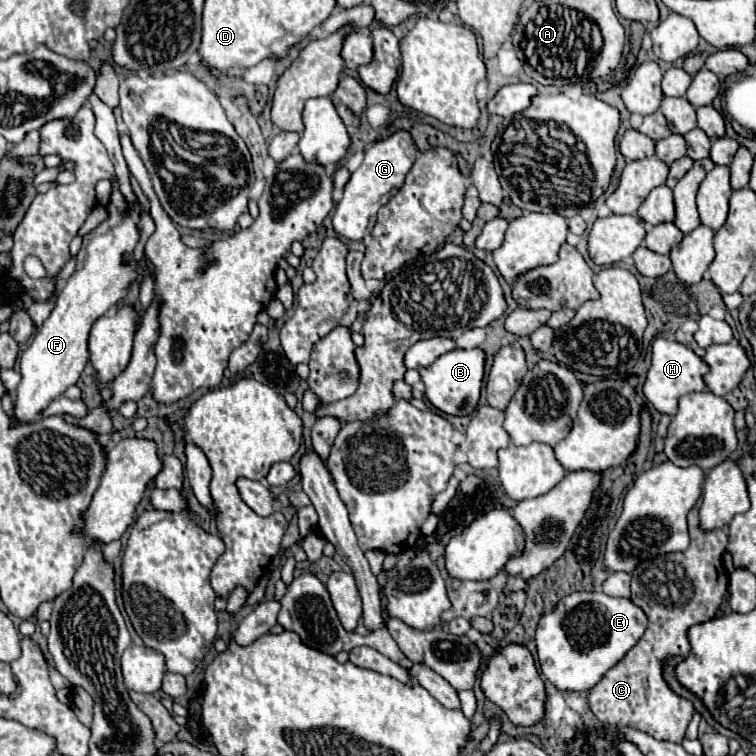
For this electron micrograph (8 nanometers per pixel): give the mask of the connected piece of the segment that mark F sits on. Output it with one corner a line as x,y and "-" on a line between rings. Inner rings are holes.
113,183
113,195
107,207
109,217
97,229
93,229
89,235
83,237
83,247
77,255
75,273
69,277
67,285
57,293
51,315
47,317
47,321
37,331
31,345
23,351
19,359
21,383
15,393
15,405
11,417
13,425
35,423
37,419
41,419
41,413
53,399
57,399
71,385
77,383
89,361
87,337
91,325
99,317
103,317
113,305
119,303
131,281
137,277
133,247
139,241
139,231
135,225
139,221
141,205
137,203
127,217
125,217
125,205
127,203
123,201
119,189
-
123,257
127,257
129,263
123,263

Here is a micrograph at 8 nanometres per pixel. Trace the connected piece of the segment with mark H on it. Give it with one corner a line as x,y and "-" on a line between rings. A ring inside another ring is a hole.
657,337
653,341
653,355
651,355
651,367
647,371
647,381
643,385
643,393
649,399
649,403
659,411
667,415
677,413
677,401
679,397
693,393
693,391
705,391
703,375
709,371
709,367
703,363
701,357
697,357
689,347
677,343
677,341
667,341
663,337

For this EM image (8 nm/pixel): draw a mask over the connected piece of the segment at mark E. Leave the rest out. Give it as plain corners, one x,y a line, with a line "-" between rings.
601,591
565,595
551,613
541,615
535,645
543,677
561,691
589,691
617,665
647,629
645,613
629,599
609,597

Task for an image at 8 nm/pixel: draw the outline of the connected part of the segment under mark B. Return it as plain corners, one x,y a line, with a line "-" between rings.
453,349
441,355
435,363
421,369
421,381
425,383
425,397
429,403
447,415
471,415
479,401
479,389
483,381
485,353
481,349

